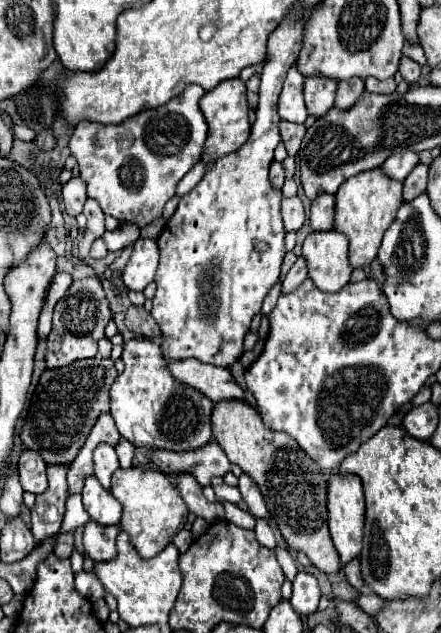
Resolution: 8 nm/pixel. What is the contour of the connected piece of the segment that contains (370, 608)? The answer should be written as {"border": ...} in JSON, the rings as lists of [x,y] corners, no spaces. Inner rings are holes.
{"border":[[[370,592],[370,594],[360,594],[360,596],[356,598],[356,604],[358,604],[366,614],[370,614],[370,616],[374,616],[374,614],[384,606],[384,602],[382,602],[378,596],[374,596],[374,592]]]}

